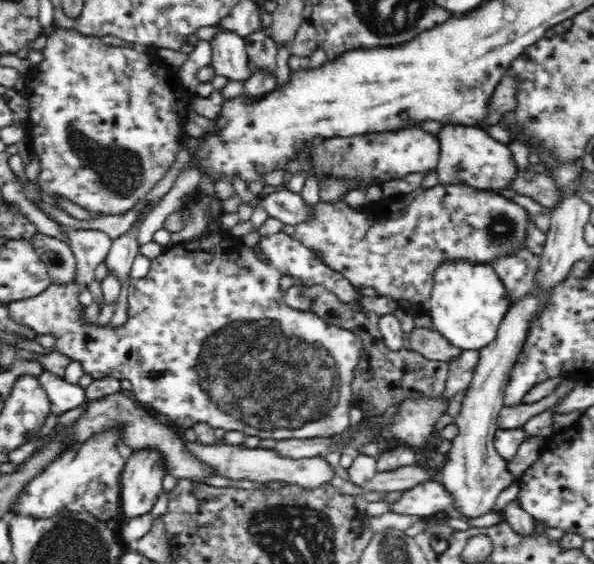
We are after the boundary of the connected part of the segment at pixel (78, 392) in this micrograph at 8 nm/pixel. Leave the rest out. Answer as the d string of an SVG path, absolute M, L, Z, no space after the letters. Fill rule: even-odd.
M43 370L38 379L49 398L52 413L70 411L86 401L86 391L79 384L67 383L48 370Z

